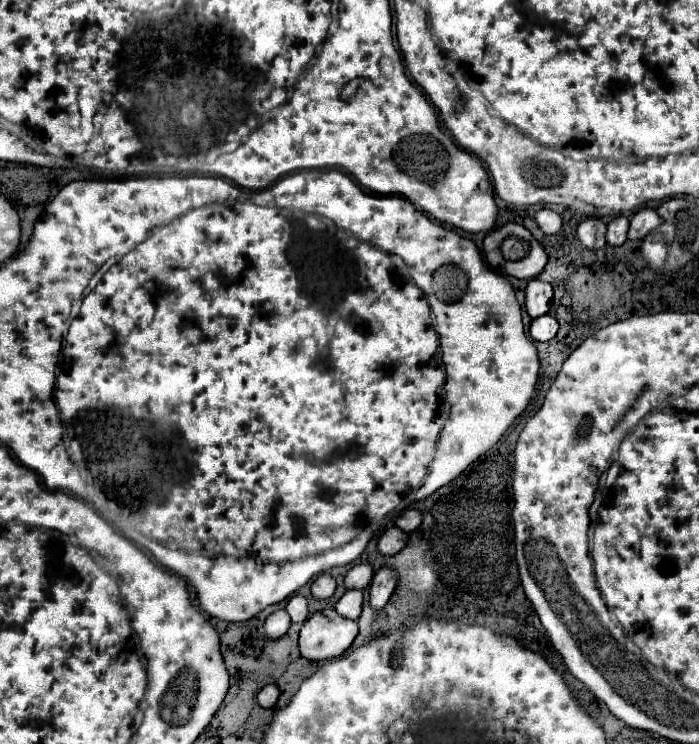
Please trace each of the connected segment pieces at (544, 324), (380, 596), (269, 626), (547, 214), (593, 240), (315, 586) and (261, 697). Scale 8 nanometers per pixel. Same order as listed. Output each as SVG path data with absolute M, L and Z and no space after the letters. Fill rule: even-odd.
M545 314L541 318L535 318L531 322L531 328L529 328L529 336L537 342L547 342L551 340L559 330L559 324L557 320L551 316L551 314Z
M389 566L379 568L379 570L375 572L375 576L373 576L373 580L371 580L371 588L369 588L371 606L373 606L375 610L381 610L381 608L387 604L389 596L393 594L395 586L397 586L397 572L395 572L393 568L389 568Z
M277 610L265 620L265 634L269 638L281 638L289 630L289 626L291 626L291 618L287 610Z
M549 208L539 210L539 212L535 214L535 222L539 224L539 228L541 228L545 234L555 234L555 232L559 232L559 230L561 230L561 224L563 224L561 216L559 216L557 212L549 210Z
M587 218L577 228L579 240L591 250L599 250L605 246L605 232L607 232L607 226L599 218ZM601 226L603 226L603 232L601 232Z
M321 574L315 578L315 582L311 584L311 594L315 598L331 598L335 592L335 580L331 574Z
M267 684L259 694L257 694L257 702L261 708L273 708L275 702L279 698L279 688L275 684Z

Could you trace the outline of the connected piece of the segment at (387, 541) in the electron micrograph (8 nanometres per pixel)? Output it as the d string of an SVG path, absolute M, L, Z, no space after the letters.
M391 526L391 528L387 528L387 530L383 532L383 536L379 538L379 546L377 546L377 548L379 548L381 554L393 556L393 554L397 554L399 550L405 548L407 540L409 540L409 534L407 534L407 532L403 532L403 530L397 528L397 526Z

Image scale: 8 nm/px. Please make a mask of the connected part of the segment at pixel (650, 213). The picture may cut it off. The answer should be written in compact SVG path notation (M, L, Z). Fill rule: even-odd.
M641 208L631 216L631 226L629 226L629 240L641 240L645 238L653 228L661 224L661 218L653 208Z

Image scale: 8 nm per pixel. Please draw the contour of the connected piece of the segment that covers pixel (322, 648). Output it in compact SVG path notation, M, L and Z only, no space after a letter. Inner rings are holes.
M333 608L311 614L301 628L299 648L307 660L331 660L341 656L355 640L359 628L355 620L345 620Z

